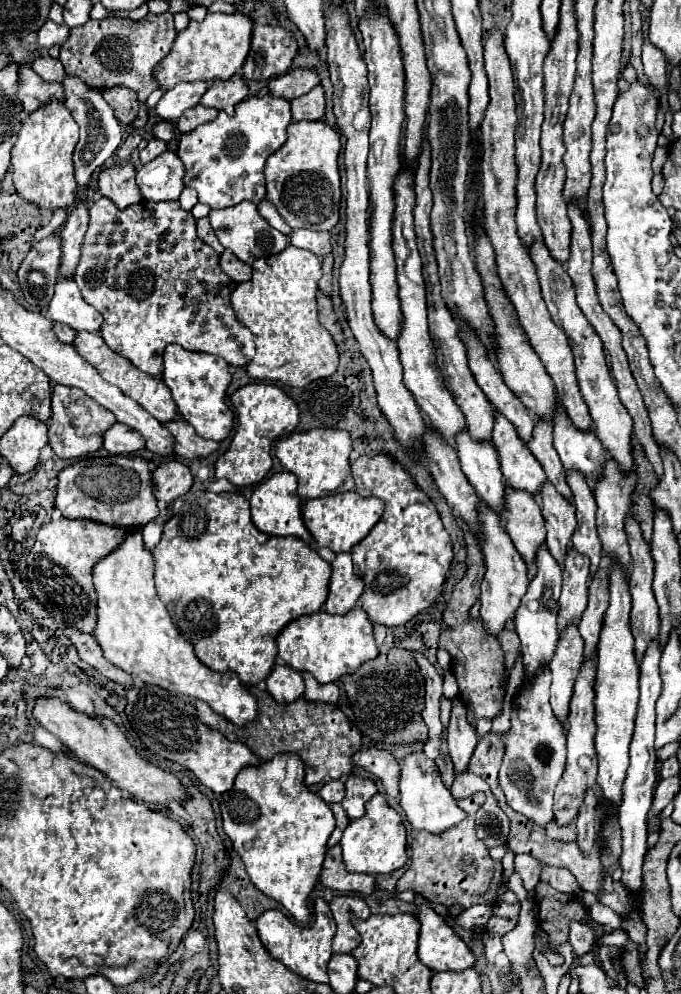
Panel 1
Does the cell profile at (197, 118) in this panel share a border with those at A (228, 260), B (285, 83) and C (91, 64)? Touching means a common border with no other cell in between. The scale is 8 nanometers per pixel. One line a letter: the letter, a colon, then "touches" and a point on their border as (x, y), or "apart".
A: apart
B: apart
C: apart

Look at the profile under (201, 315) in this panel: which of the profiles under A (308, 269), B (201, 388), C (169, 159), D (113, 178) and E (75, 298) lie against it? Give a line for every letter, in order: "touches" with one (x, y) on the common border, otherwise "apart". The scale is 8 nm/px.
A: touches (243, 325)
B: touches (191, 350)
C: touches (159, 201)
D: touches (116, 205)
E: touches (89, 303)

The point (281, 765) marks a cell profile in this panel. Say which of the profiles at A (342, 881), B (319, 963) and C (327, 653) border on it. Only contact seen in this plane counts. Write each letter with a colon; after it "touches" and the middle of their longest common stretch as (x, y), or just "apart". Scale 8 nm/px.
A: touches (321, 866)
B: touches (302, 923)
C: apart

